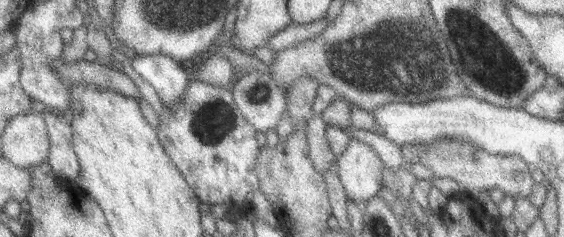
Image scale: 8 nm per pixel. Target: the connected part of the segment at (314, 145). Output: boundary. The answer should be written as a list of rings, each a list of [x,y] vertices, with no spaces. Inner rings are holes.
[[[312,114],[307,121],[304,134],[308,145],[310,160],[318,174],[324,177],[329,166],[336,163],[336,156],[331,153],[325,137],[326,123],[319,114]]]

